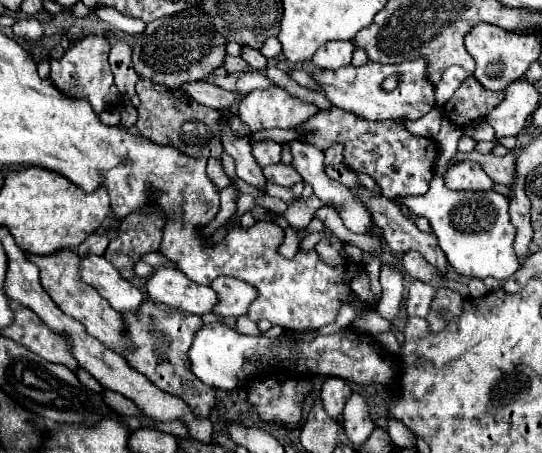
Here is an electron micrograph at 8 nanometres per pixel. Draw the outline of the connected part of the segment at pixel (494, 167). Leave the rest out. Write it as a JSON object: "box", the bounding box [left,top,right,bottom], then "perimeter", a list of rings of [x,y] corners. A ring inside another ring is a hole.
{"box":[450,151,516,185],"perimeter":[[[508,151],[504,157],[494,157],[494,155],[482,155],[482,153],[456,153],[450,161],[450,165],[454,163],[460,163],[460,161],[476,161],[488,175],[494,183],[500,183],[500,185],[512,185],[512,173],[514,173],[514,161],[516,161],[516,155],[514,151]]]}

